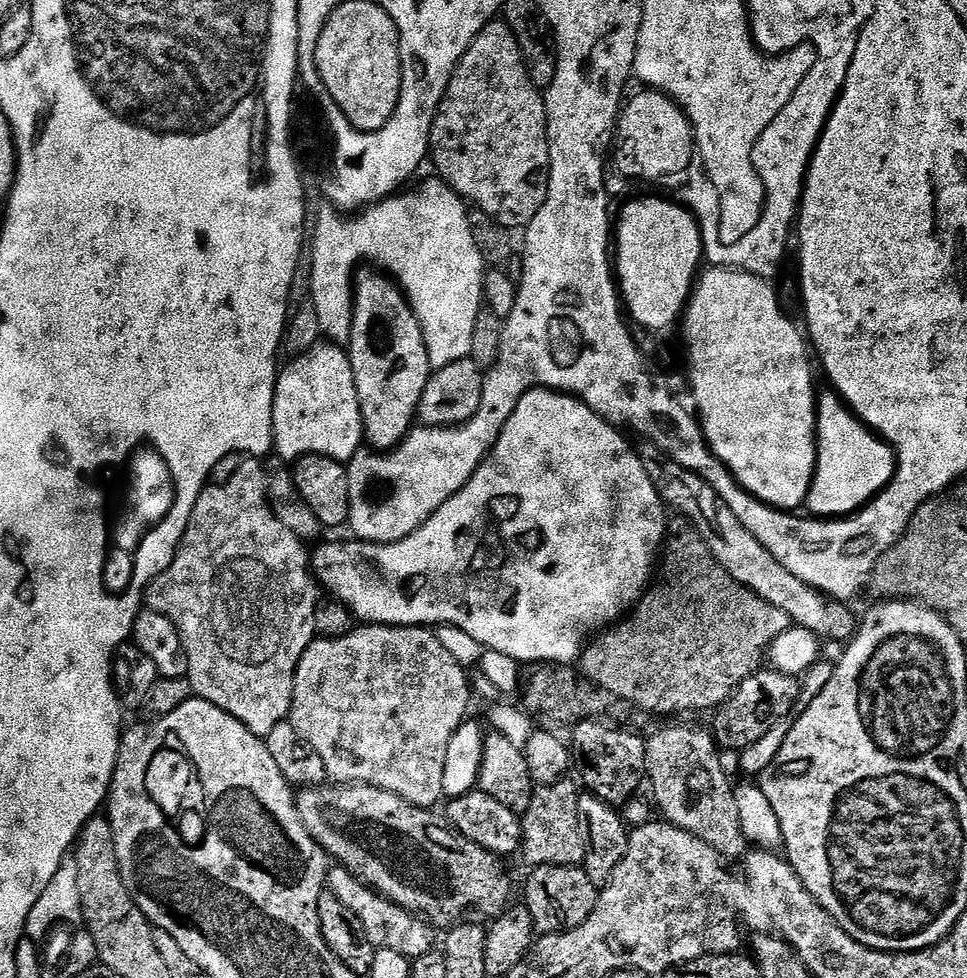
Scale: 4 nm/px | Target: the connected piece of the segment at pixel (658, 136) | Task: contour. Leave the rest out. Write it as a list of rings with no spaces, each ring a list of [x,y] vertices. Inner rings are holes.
[[[641,96],[618,122],[621,142],[612,160],[620,175],[626,178],[656,180],[676,176],[687,170],[696,156],[696,143],[690,120],[661,96]]]

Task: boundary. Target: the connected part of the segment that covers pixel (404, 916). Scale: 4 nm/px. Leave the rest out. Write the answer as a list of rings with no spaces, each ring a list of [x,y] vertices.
[[[343,866],[333,867],[329,871],[326,882],[335,896],[346,903],[350,910],[354,910],[358,914],[358,918],[367,932],[368,941],[370,941],[373,948],[379,951],[396,952],[409,960],[433,951],[435,945],[433,944],[434,934],[431,928],[422,921],[425,919],[380,895],[379,892],[374,891],[372,887],[358,878],[351,870]]]

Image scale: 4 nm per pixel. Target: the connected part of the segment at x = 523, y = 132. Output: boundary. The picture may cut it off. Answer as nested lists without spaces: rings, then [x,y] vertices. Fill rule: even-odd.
[[[495,18],[489,21],[485,28],[477,34],[471,46],[465,52],[465,56],[460,60],[452,74],[452,80],[445,91],[445,96],[441,100],[440,108],[437,110],[436,118],[433,120],[430,160],[440,167],[439,175],[444,183],[449,184],[465,201],[477,204],[484,216],[488,218],[502,218],[502,224],[508,228],[523,228],[530,223],[542,210],[543,203],[547,200],[548,183],[551,178],[551,142],[548,138],[548,106],[541,89],[536,87],[532,81],[532,76],[528,73],[528,65],[522,47],[522,41],[516,35],[512,25],[503,19]]]

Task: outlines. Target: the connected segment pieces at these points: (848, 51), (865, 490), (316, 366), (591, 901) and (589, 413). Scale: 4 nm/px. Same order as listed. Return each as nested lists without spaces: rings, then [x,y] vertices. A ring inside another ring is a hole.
[[[852,32],[852,36],[848,36],[848,40],[840,40],[840,44],[822,44],[817,51],[821,53],[821,58],[817,59],[816,65],[810,70],[810,74],[806,74],[806,78],[802,82],[802,86],[798,86],[798,90],[794,94],[794,98],[790,98],[790,102],[778,114],[769,126],[766,127],[764,133],[758,138],[757,144],[754,146],[752,154],[753,166],[758,174],[762,174],[764,180],[767,181],[767,189],[771,189],[772,200],[771,207],[773,210],[769,212],[768,220],[762,223],[760,232],[752,232],[752,236],[748,236],[748,240],[753,240],[752,244],[748,244],[748,252],[744,252],[744,260],[748,260],[748,256],[752,256],[752,264],[745,264],[742,268],[745,272],[754,273],[764,279],[773,279],[773,275],[779,268],[782,258],[786,252],[786,242],[788,240],[788,226],[794,220],[796,205],[799,205],[804,191],[804,181],[808,174],[808,165],[810,163],[807,155],[816,151],[816,146],[820,142],[820,137],[824,135],[824,126],[831,116],[833,108],[836,106],[837,100],[840,98],[841,92],[844,90],[844,83],[848,77],[848,71],[852,65],[852,59],[857,50],[857,42],[860,38],[860,32]],[[784,202],[792,203],[792,207],[783,206]]]
[[[839,395],[817,405],[817,460],[806,501],[811,515],[838,518],[849,515],[880,493],[896,472],[895,451],[854,415]]]
[[[319,342],[297,355],[274,384],[272,438],[275,455],[295,462],[302,456],[329,456],[348,462],[365,443],[364,415],[354,382],[351,355],[341,345]]]
[[[541,863],[528,876],[528,885],[524,888],[523,903],[534,918],[537,933],[569,932],[572,928],[582,926],[596,905],[598,887],[587,876],[583,867],[571,864]]]
[[[544,386],[534,388],[520,399],[514,414],[510,414],[502,434],[497,438],[496,445],[480,463],[480,468],[468,480],[467,486],[451,496],[420,528],[408,537],[392,543],[374,543],[368,554],[364,550],[364,554],[358,558],[360,570],[362,566],[366,566],[370,570],[368,574],[372,574],[374,582],[378,584],[378,596],[374,596],[374,600],[368,602],[360,598],[360,604],[366,602],[362,614],[368,614],[369,623],[389,626],[453,624],[454,627],[461,628],[466,635],[473,636],[478,643],[484,644],[485,649],[500,651],[516,661],[536,660],[532,662],[568,666],[581,659],[589,637],[615,625],[644,595],[653,579],[658,553],[666,540],[666,504],[656,489],[656,482],[648,476],[641,453],[632,452],[631,446],[616,433],[619,431],[609,424],[605,417],[587,408],[584,401],[574,395],[565,394],[563,391],[548,391],[552,390]]]

